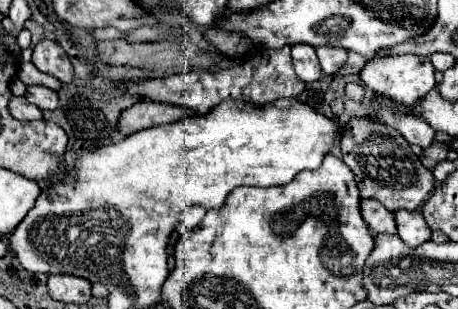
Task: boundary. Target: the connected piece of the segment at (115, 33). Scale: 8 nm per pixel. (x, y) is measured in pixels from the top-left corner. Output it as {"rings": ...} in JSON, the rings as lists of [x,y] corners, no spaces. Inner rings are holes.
{"rings":[[[98,28],[94,30],[94,38],[96,40],[114,40],[114,38],[124,38],[124,32],[116,28]]]}

